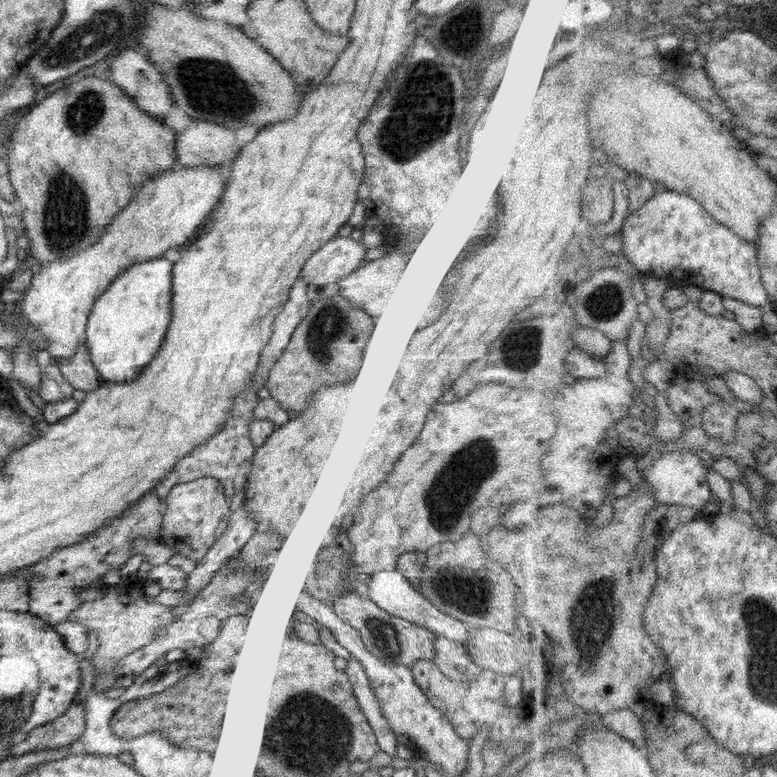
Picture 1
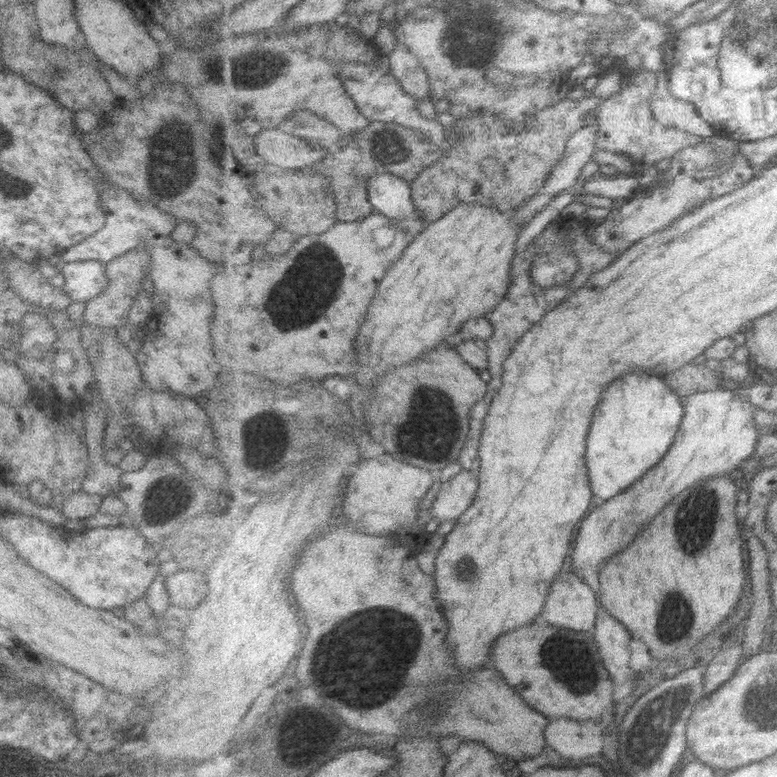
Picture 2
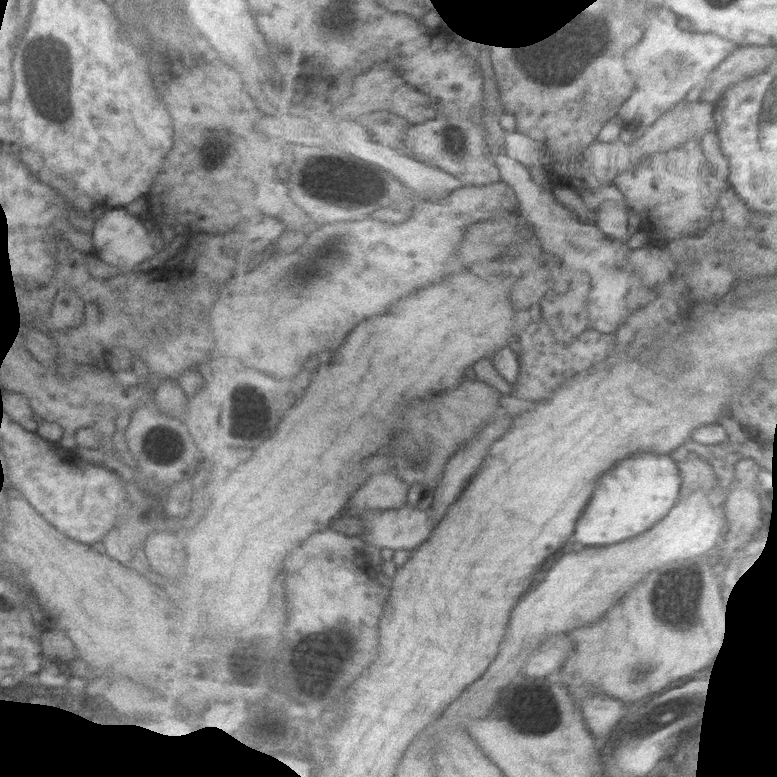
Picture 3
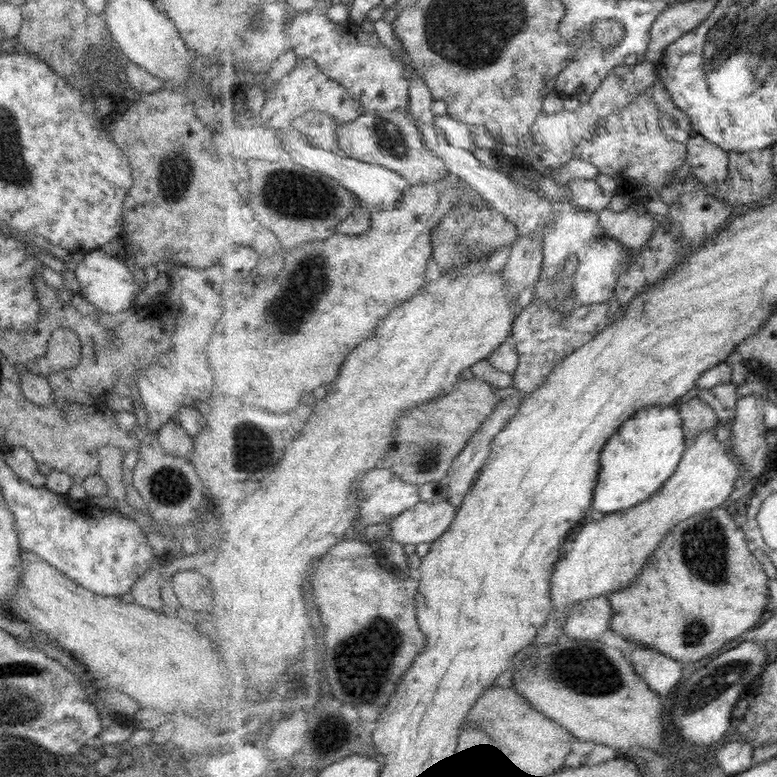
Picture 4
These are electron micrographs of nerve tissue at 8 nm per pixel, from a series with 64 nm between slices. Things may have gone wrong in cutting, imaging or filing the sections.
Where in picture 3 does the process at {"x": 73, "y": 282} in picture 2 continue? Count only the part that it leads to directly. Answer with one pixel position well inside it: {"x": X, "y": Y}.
{"x": 122, "y": 239}

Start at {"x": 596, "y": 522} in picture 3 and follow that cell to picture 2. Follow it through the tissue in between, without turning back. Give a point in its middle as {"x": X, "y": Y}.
{"x": 637, "y": 425}

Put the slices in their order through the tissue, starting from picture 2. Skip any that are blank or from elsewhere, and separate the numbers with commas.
2, 1, 4, 3

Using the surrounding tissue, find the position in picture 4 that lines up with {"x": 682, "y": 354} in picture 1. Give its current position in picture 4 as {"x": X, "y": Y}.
{"x": 88, "y": 422}

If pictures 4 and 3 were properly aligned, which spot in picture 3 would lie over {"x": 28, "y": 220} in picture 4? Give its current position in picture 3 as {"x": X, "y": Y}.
{"x": 59, "y": 166}

